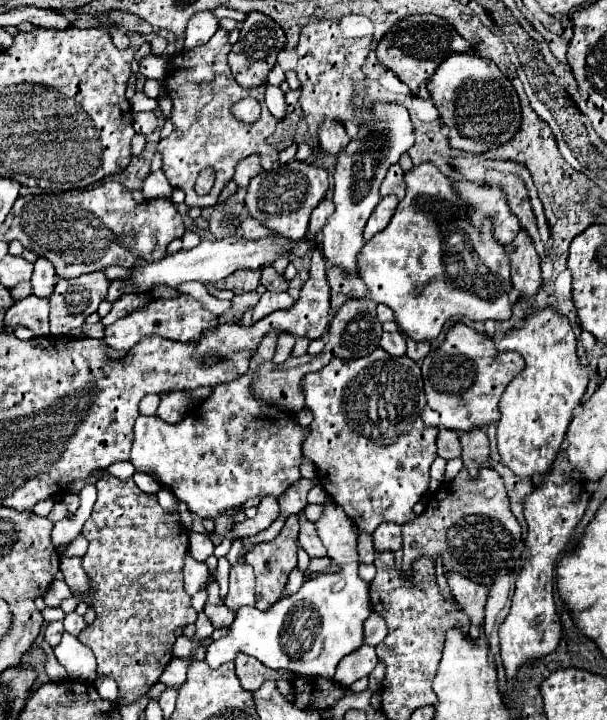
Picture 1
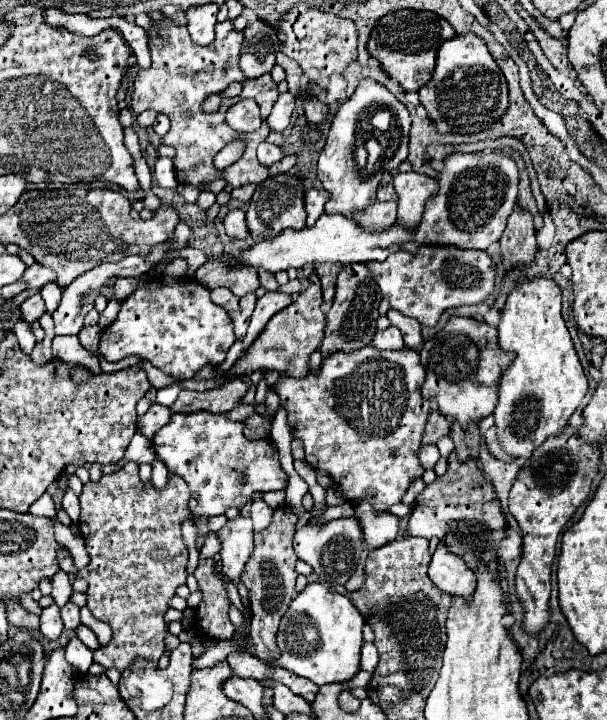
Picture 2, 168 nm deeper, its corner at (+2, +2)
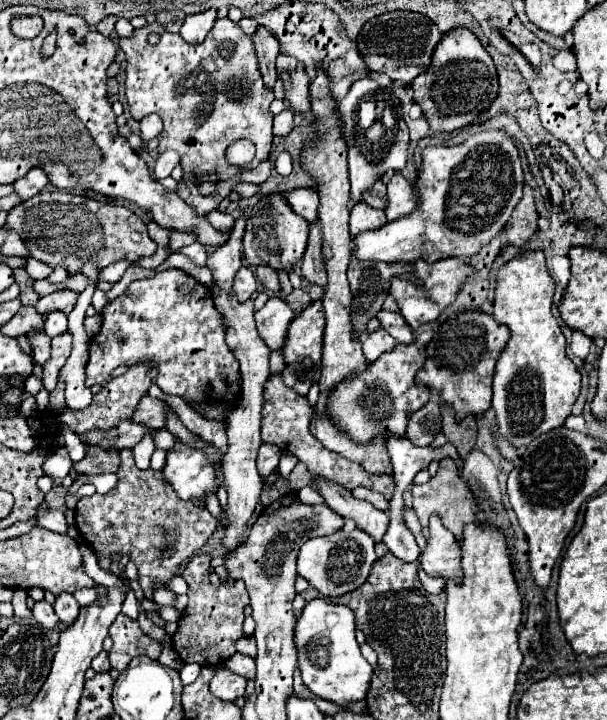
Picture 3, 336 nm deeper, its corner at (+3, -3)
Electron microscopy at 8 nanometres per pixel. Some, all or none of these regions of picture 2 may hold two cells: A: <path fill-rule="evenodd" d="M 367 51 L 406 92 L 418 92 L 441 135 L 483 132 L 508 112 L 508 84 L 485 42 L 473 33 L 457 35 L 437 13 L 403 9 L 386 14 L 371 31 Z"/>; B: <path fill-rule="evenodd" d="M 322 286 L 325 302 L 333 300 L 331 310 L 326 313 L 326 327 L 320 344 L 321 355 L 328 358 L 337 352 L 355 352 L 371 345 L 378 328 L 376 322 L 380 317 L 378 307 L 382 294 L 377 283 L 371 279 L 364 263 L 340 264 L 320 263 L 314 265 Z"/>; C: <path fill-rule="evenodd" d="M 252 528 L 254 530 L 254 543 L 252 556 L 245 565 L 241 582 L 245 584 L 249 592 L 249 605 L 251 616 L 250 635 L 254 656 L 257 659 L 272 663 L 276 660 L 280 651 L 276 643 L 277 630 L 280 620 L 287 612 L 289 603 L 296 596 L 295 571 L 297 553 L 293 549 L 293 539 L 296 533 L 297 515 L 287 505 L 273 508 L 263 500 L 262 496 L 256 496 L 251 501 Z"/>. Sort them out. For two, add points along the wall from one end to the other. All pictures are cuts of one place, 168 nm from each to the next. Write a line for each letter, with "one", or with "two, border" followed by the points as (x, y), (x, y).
A: two, border (458, 35), (439, 47), (432, 74), (418, 93)
B: two, border (344, 265), (336, 275), (333, 299)
C: two, border (274, 510), (270, 522), (261, 531), (254, 533)

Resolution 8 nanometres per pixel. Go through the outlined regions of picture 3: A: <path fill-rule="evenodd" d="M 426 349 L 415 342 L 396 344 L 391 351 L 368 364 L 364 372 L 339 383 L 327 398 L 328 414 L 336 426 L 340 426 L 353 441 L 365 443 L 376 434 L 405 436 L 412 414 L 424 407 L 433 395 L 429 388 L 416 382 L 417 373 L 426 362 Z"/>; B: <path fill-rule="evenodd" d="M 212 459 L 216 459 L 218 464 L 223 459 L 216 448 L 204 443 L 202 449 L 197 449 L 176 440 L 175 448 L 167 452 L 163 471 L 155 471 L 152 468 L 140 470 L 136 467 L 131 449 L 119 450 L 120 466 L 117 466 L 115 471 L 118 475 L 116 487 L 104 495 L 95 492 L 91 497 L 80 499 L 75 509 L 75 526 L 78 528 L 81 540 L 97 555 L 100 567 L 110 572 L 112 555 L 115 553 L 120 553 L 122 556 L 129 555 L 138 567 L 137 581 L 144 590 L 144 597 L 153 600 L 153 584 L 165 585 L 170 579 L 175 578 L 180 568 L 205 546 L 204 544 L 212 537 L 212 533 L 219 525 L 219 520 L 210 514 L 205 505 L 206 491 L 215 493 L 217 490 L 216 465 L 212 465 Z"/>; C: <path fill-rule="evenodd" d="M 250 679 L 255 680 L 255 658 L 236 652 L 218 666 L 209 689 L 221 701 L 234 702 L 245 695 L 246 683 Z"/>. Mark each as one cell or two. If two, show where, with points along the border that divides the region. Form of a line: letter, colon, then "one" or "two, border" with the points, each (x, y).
A: one
B: two, border (162, 471), (163, 480), (180, 497), (184, 499), (194, 497), (204, 502)
C: two, border (222, 665), (235, 672), (247, 679)

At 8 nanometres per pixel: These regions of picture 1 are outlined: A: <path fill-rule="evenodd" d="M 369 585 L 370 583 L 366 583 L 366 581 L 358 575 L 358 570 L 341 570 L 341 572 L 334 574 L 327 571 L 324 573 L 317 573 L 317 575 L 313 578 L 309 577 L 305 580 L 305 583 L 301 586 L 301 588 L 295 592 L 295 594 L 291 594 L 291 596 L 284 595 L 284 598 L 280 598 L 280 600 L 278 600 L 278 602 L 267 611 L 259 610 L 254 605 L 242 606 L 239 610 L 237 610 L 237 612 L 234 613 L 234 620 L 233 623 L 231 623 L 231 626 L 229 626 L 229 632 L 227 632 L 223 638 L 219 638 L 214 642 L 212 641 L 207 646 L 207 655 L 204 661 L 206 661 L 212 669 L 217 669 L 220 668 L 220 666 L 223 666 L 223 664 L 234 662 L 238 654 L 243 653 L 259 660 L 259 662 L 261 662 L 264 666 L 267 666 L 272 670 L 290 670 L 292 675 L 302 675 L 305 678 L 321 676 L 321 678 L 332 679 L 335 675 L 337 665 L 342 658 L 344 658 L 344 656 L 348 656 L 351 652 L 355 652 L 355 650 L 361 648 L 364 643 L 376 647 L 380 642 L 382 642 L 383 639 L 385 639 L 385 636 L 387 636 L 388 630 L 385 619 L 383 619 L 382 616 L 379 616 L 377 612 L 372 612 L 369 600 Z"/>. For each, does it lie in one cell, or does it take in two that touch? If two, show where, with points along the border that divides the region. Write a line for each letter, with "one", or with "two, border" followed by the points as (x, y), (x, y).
A: two, border (372, 612), (363, 622), (364, 642)

